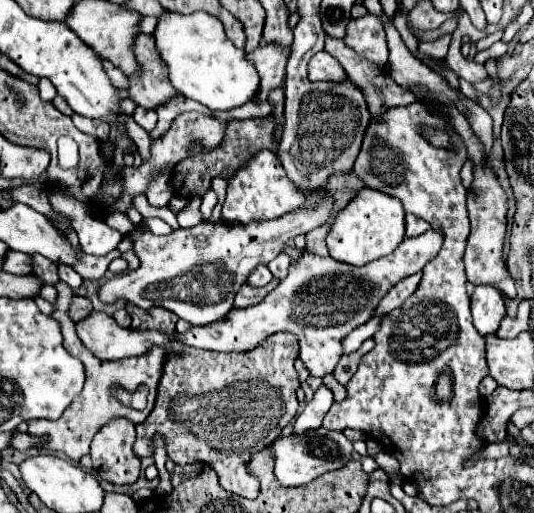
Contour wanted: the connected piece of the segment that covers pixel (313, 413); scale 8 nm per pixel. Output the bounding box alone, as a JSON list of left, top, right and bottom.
[293,386,333,436]

